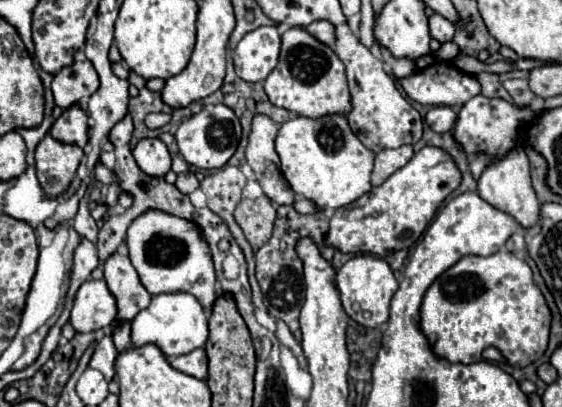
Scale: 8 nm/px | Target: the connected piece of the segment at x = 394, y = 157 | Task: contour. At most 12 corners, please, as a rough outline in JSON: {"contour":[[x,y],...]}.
{"contour":[[413,146],[381,150],[371,184],[383,184],[413,156]]}

